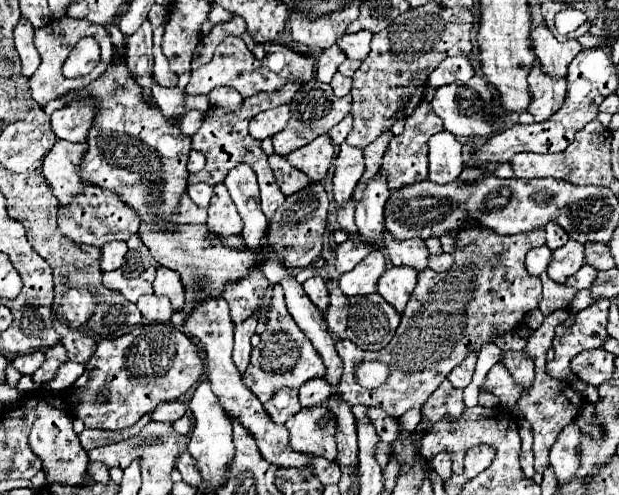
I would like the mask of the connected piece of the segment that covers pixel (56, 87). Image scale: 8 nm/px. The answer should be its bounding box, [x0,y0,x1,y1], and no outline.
[29,17,113,107]

